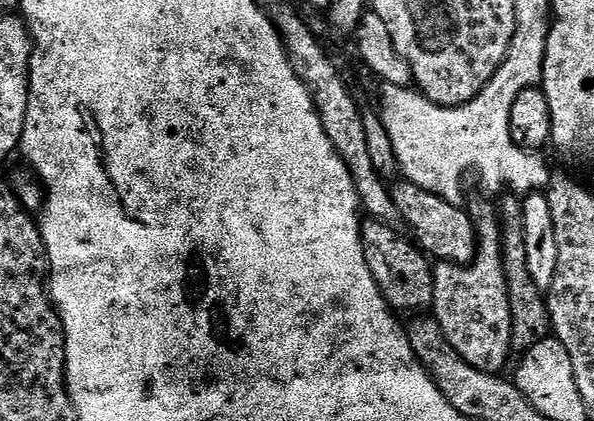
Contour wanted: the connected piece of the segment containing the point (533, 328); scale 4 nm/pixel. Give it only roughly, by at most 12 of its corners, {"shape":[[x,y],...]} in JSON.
{"shape":[[519,198],[500,203],[512,351],[553,334],[545,292],[530,277]]}

